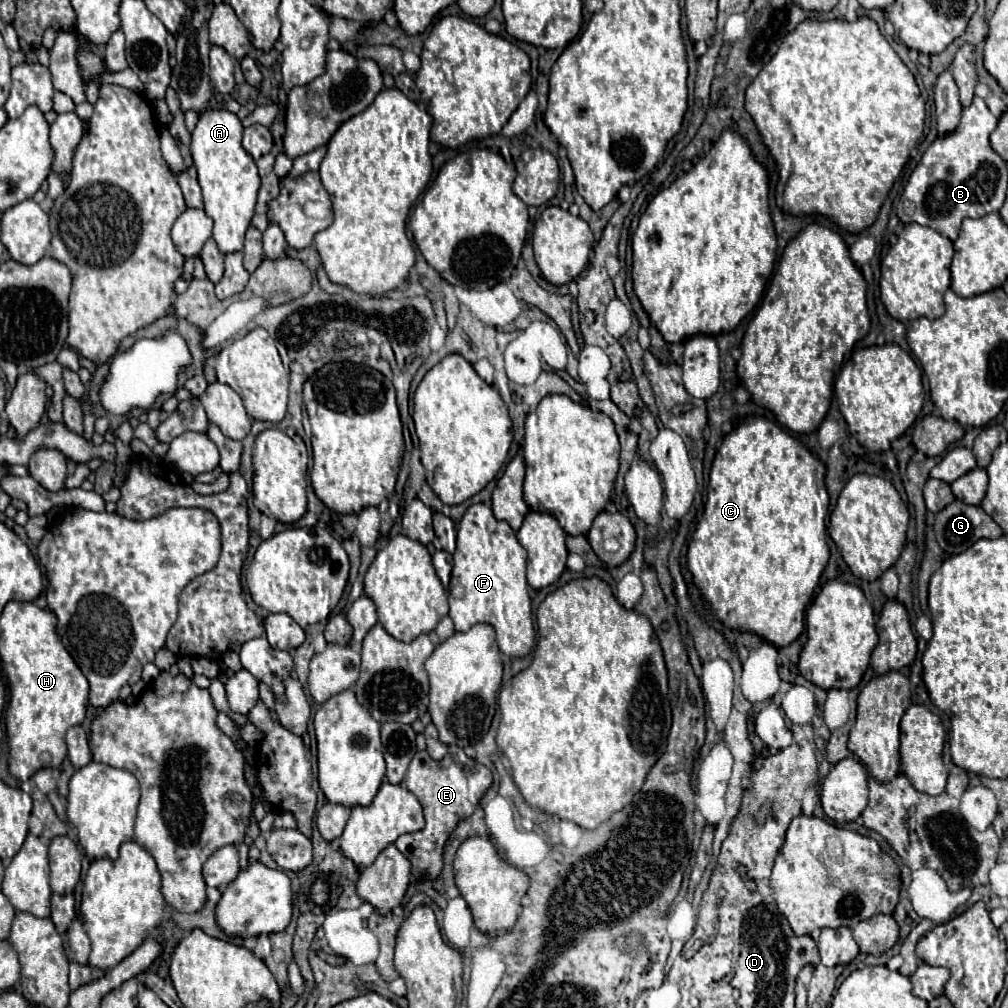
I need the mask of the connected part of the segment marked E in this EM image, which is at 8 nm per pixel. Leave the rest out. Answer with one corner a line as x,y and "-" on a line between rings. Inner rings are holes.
457,744
449,746
449,752
443,760
433,760
427,752
417,752
409,764
409,770
403,778
403,786
411,790
423,806
425,828
399,836
395,846
411,862
413,880
435,880
443,868
443,846
451,832
457,828
459,820
473,814
481,796
491,786
491,770
477,760
469,758
463,748

